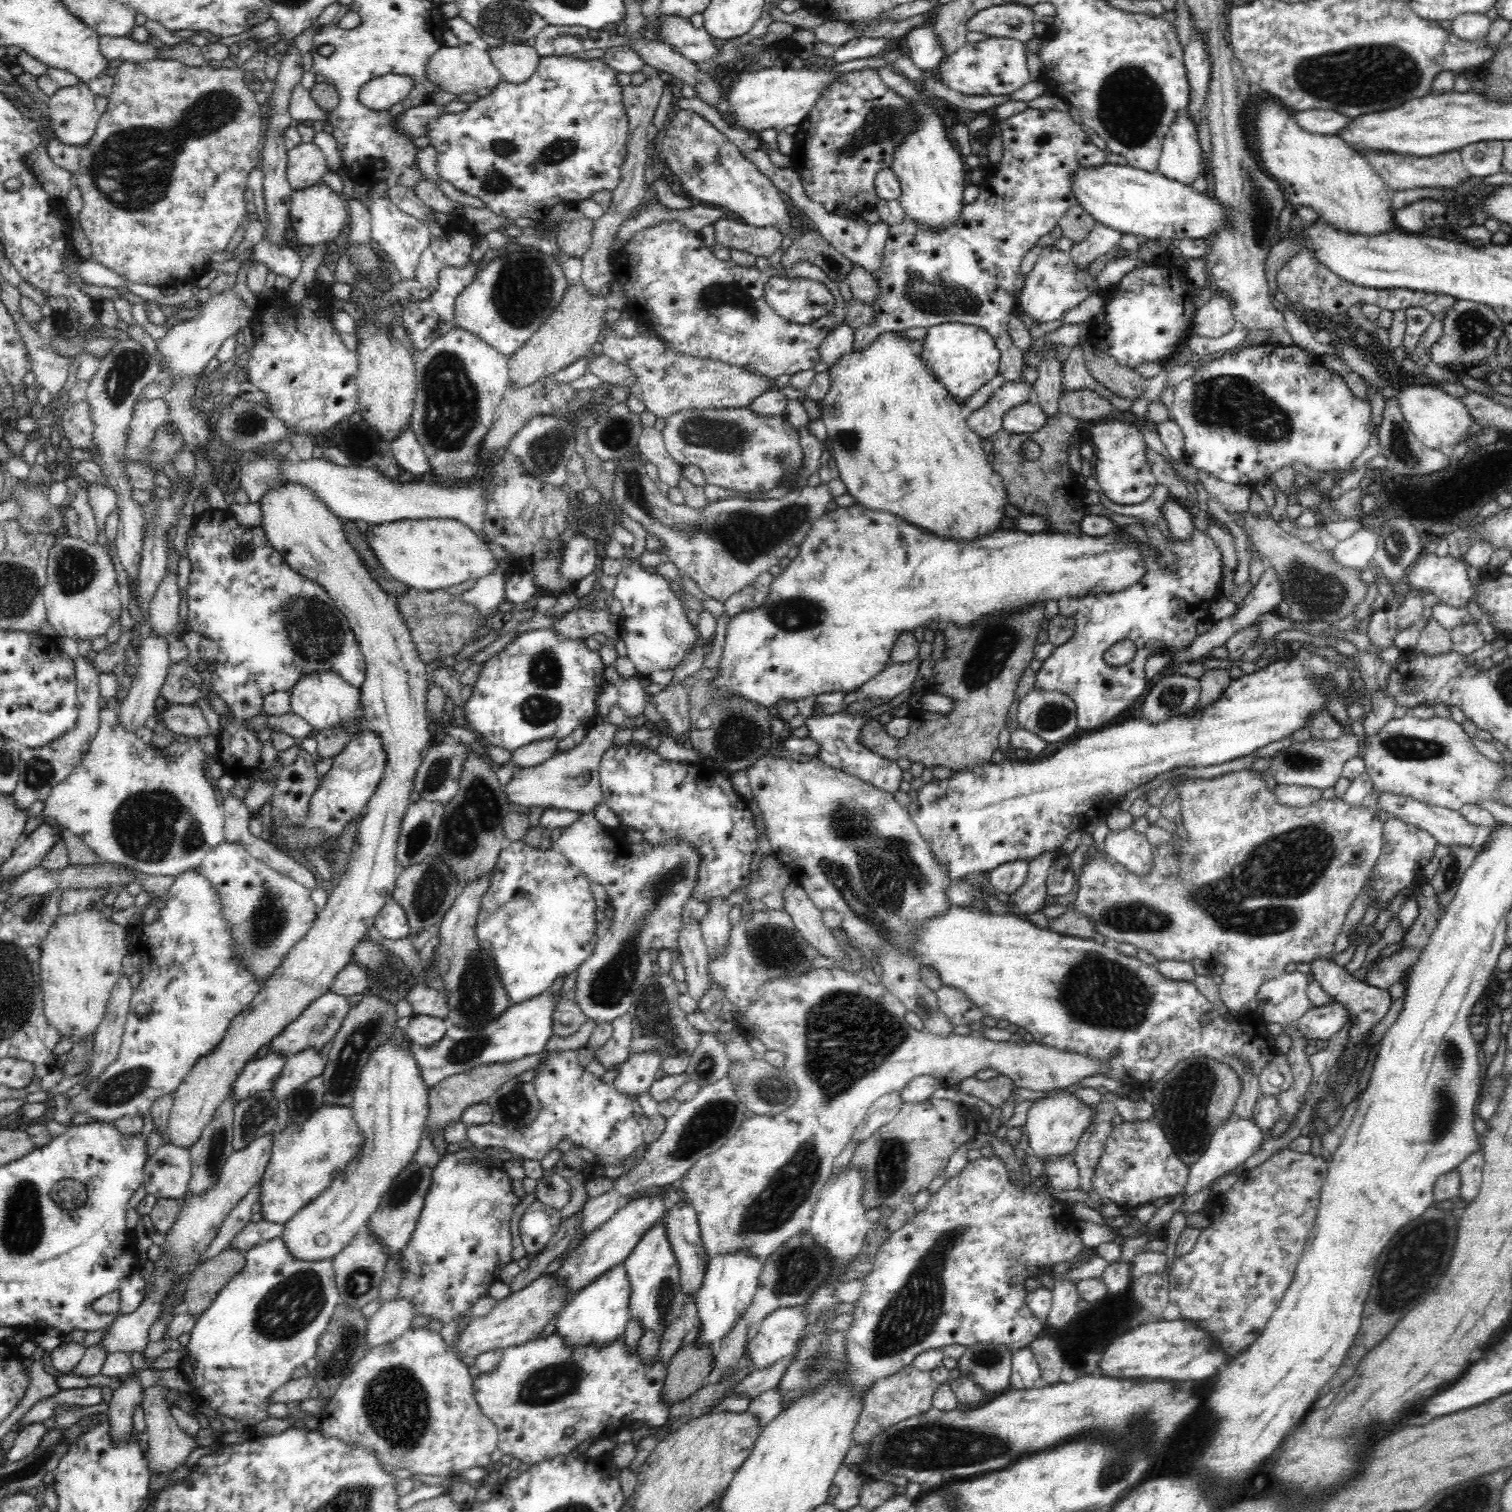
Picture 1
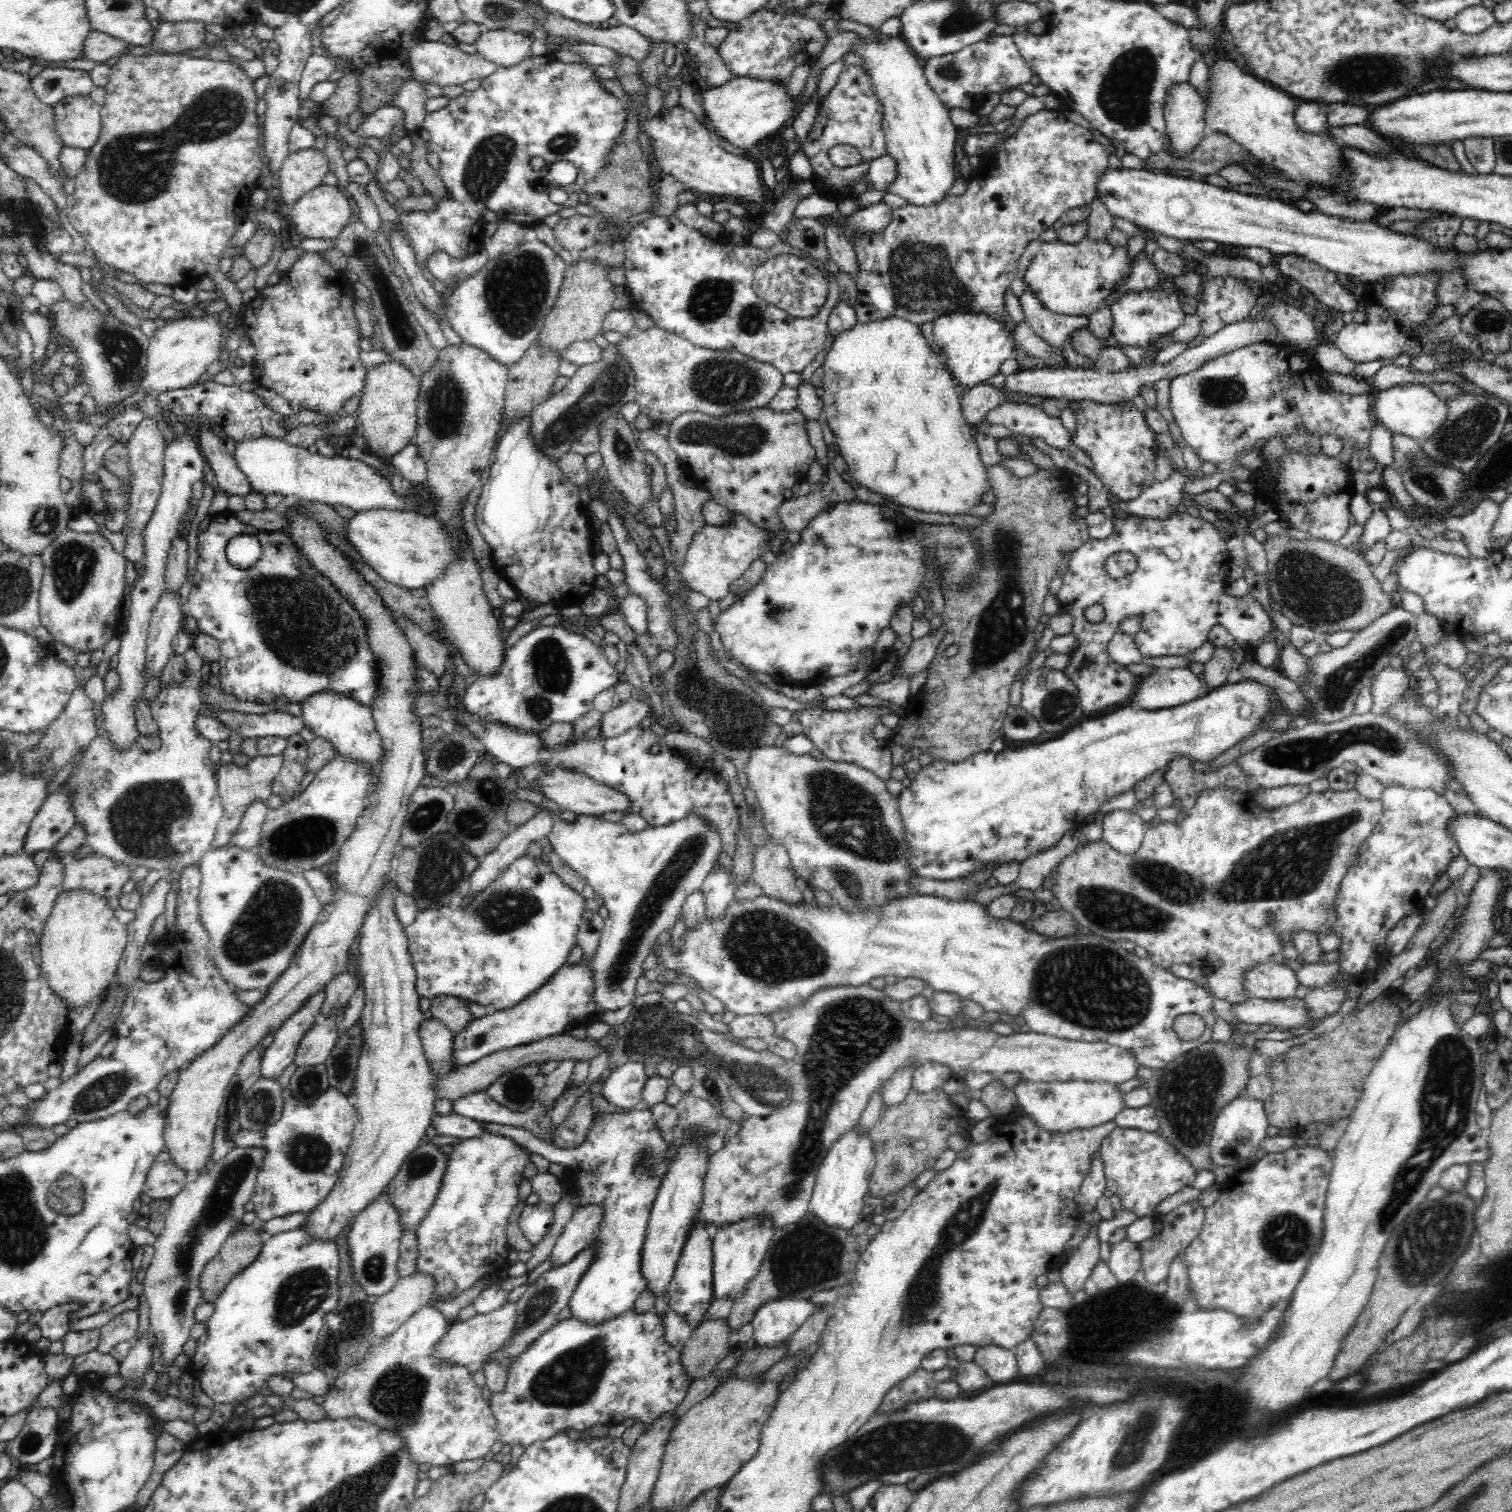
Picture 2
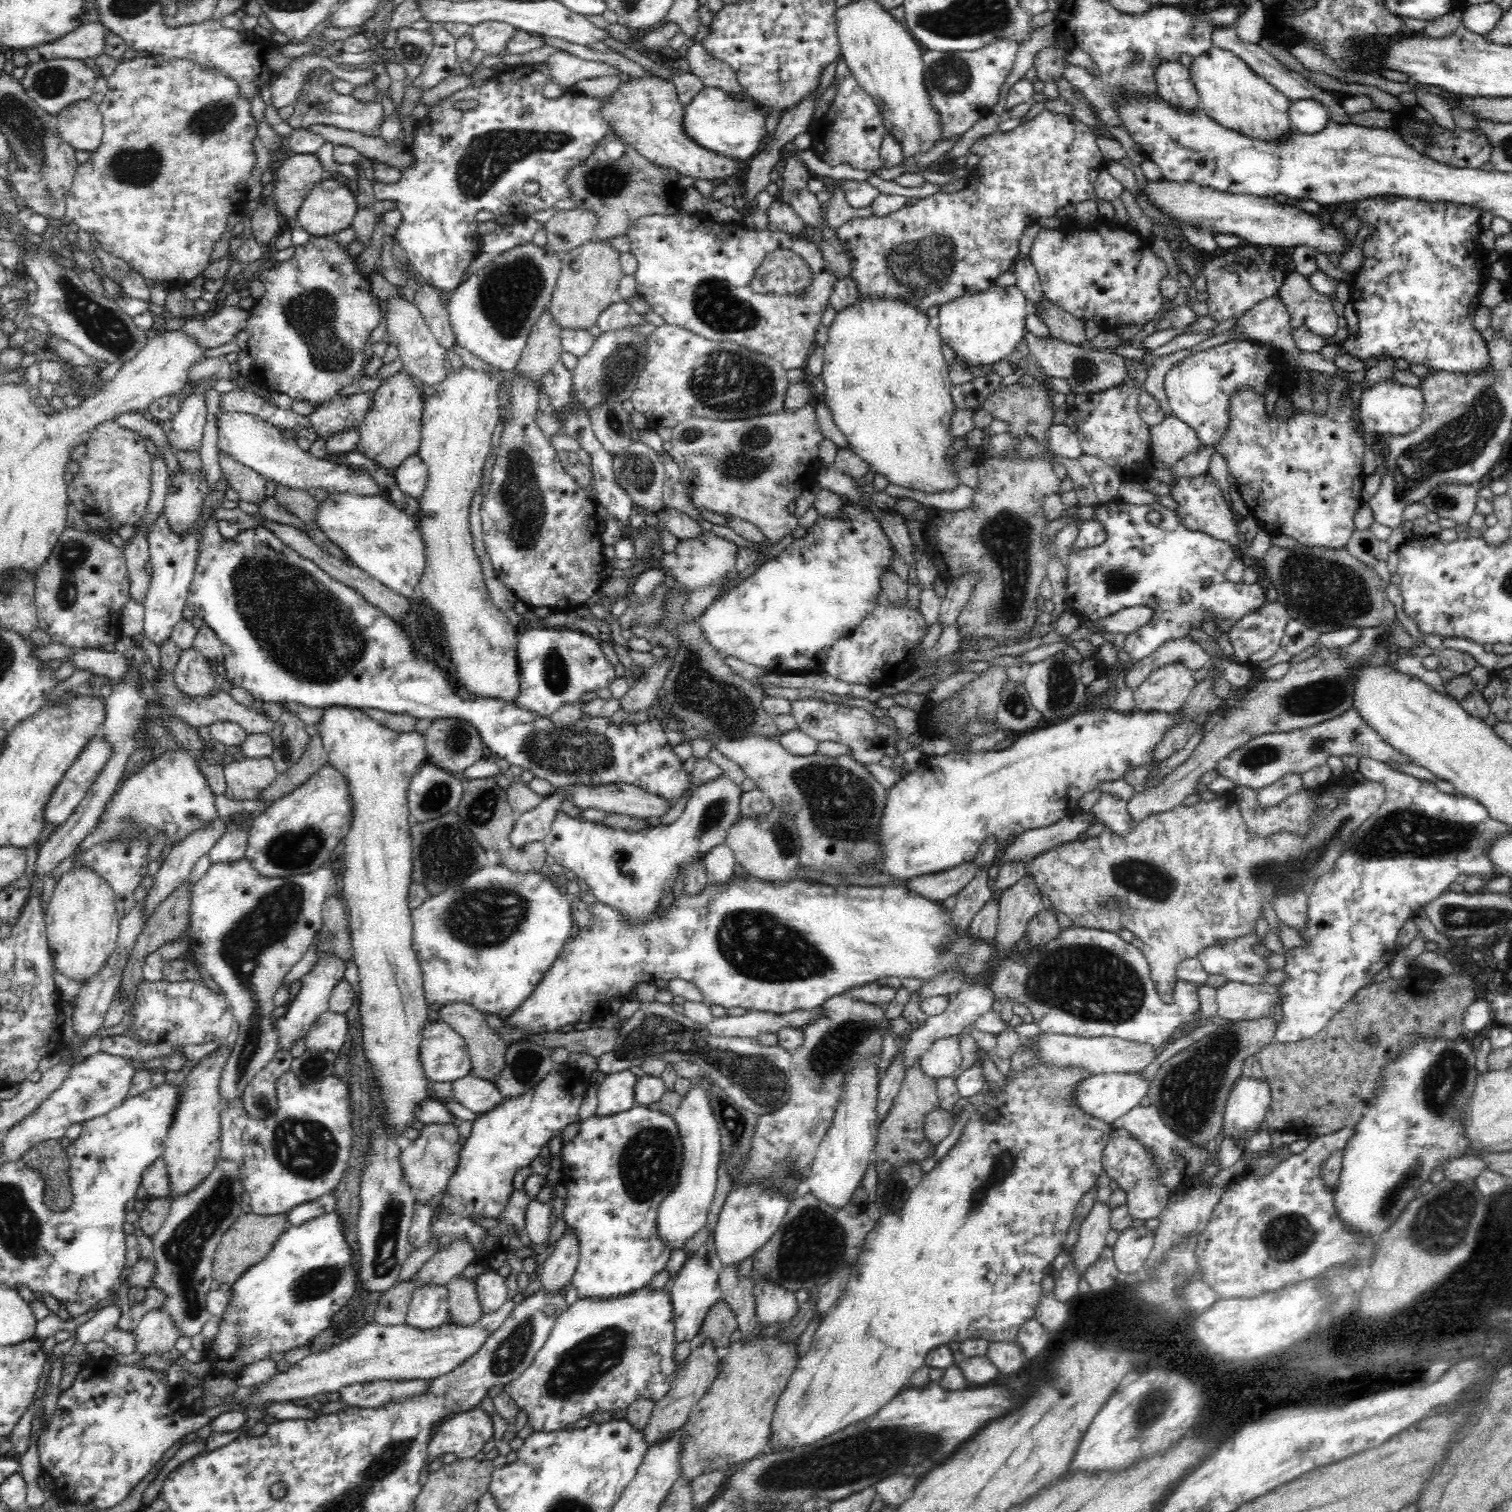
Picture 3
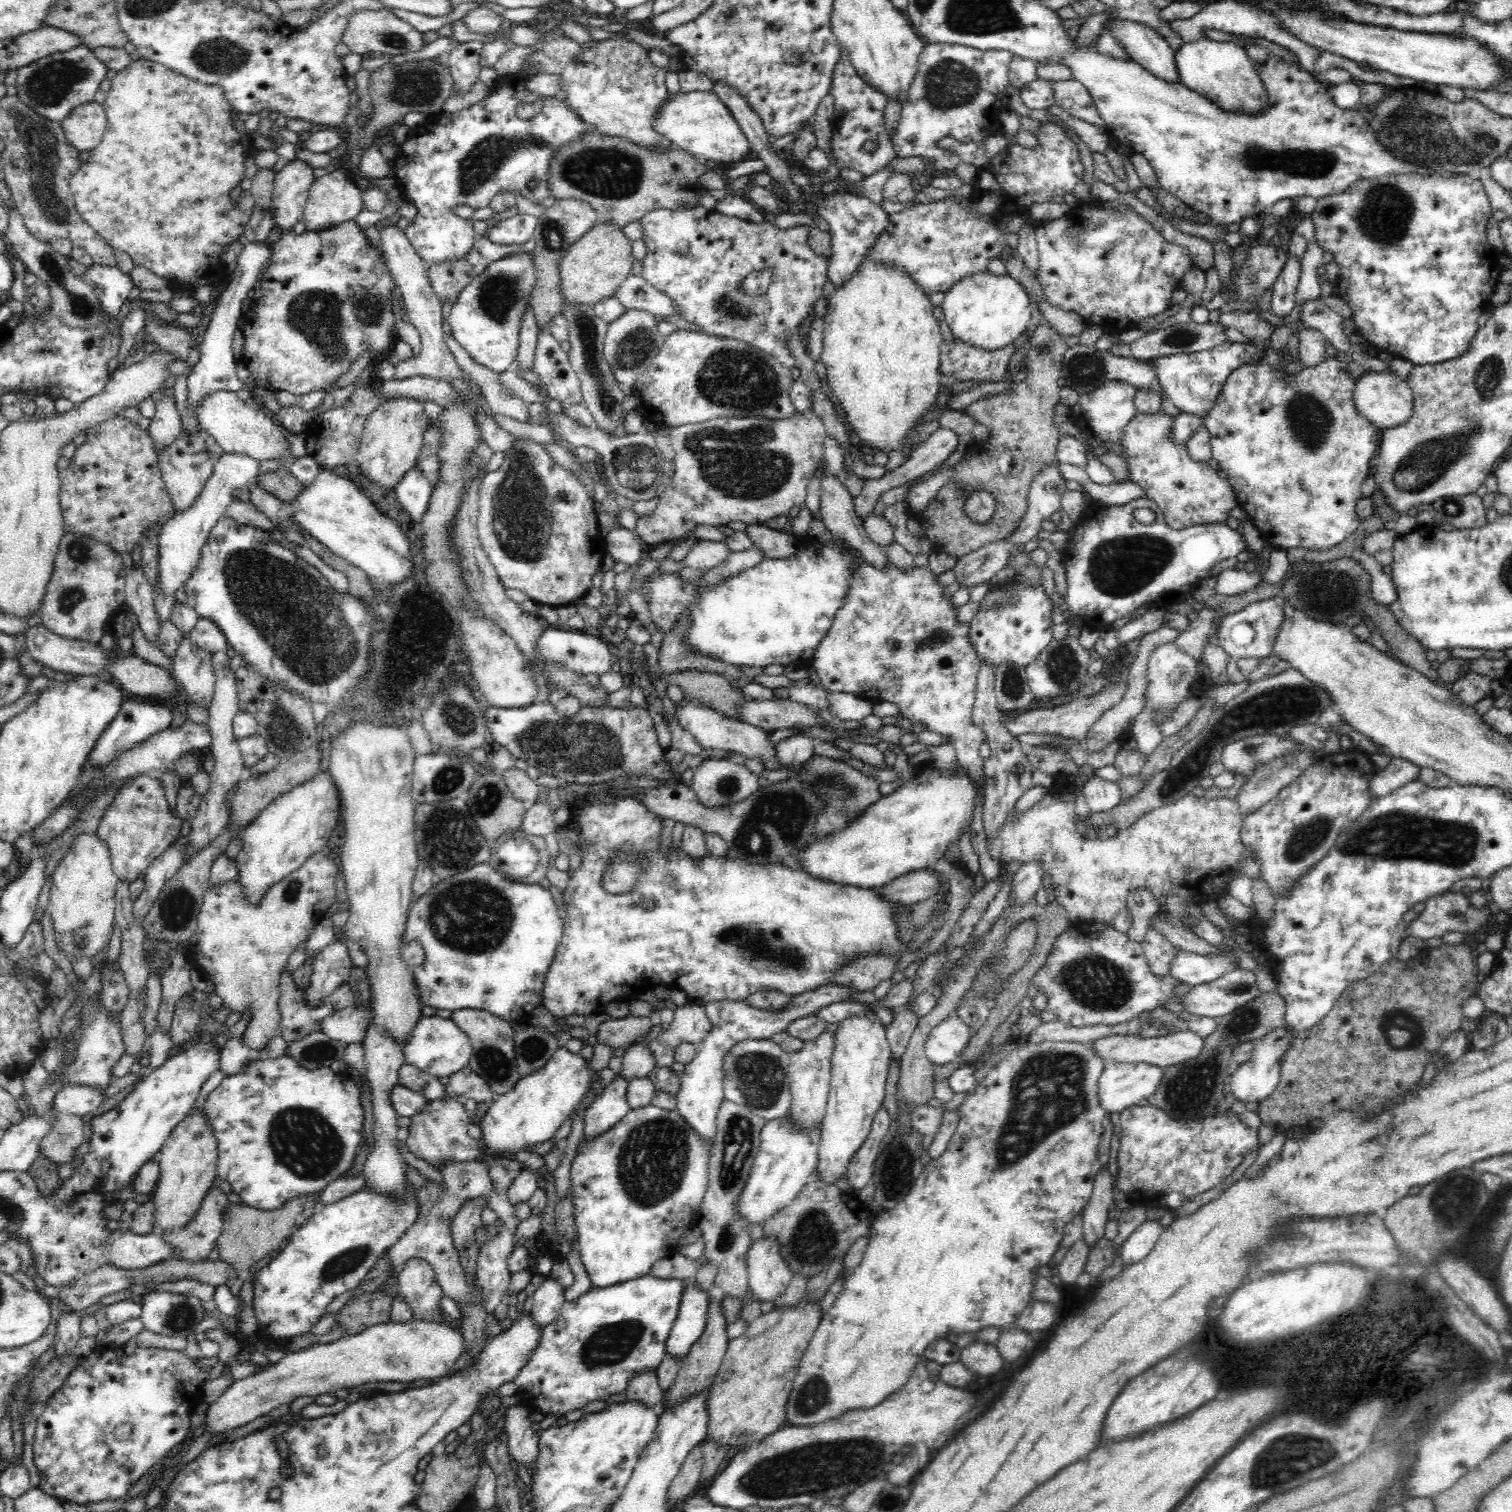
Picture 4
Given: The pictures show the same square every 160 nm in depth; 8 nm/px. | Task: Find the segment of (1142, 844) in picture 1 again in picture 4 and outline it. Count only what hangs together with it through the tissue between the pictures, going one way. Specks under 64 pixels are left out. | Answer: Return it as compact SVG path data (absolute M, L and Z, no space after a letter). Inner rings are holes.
M1095 774L1083 784L1083 794L1092 812L1112 810L1121 802L1121 790L1117 783L1106 781Z

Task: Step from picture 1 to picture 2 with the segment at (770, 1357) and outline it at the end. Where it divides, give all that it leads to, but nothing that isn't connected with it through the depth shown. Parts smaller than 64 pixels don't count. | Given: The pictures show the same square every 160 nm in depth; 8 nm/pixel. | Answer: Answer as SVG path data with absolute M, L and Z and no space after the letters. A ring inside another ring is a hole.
M806 1299L778 1300L764 1304L754 1320L753 1340L758 1348L780 1348L794 1332L823 1306Z

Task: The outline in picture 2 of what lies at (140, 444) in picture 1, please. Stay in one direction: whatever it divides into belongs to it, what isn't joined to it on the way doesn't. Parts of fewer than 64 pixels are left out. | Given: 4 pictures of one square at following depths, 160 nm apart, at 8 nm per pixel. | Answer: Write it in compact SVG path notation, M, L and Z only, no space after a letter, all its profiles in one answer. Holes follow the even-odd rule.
M154 416L145 417L138 424L137 430L126 444L133 481L131 482L131 499L128 511L131 529L129 535L125 538L123 556L137 565L140 565L142 554L144 554L142 530L144 530L146 522L150 520L150 514L152 514L152 510L154 510L154 506L156 506L160 497L162 480L164 480L163 458L167 443L164 440L163 432L161 432L159 425L153 418Z

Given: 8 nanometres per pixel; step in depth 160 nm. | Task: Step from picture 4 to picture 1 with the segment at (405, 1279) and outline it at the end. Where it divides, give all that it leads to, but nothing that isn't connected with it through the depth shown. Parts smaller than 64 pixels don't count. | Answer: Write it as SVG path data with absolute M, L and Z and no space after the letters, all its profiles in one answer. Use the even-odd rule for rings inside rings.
M426 1328L408 1329L404 1334L392 1342L392 1344L386 1344L386 1346L380 1346L380 1348L374 1348L367 1352L363 1358L354 1365L354 1370L348 1375L348 1378L340 1384L338 1391L334 1396L330 1397L326 1403L325 1409L319 1414L320 1424L318 1424L318 1431L322 1437L336 1437L337 1440L341 1440L347 1448L356 1446L361 1450L367 1450L367 1452L373 1452L378 1463L382 1465L382 1468L386 1469L402 1469L407 1470L410 1474L429 1474L432 1476L444 1476L446 1478L453 1475L460 1475L469 1468L487 1468L491 1463L491 1455L494 1450L498 1449L498 1431L494 1426L494 1423L482 1414L478 1403L474 1401L473 1395L473 1379L470 1376L469 1366L462 1363L449 1348L444 1344L442 1336L430 1332Z

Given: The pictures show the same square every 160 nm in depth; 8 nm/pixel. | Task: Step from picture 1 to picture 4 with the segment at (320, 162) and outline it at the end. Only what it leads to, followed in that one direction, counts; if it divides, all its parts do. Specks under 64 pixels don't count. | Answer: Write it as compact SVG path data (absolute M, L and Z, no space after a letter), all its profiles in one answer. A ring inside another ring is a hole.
M294 158L294 160L286 163L282 169L275 174L271 213L280 230L289 232L294 224L303 220L302 216L306 201L308 200L309 190L312 183L316 180L313 172L314 168L307 162L299 158Z

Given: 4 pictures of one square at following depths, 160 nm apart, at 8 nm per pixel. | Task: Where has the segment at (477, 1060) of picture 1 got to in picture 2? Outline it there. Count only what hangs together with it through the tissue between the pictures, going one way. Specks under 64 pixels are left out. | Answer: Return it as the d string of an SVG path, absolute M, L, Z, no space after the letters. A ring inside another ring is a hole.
M576 964L576 966L567 966L560 968L553 978L550 978L546 984L543 984L536 992L530 994L522 1002L516 1006L504 1010L489 1010L488 1014L483 1017L474 1018L460 1030L452 1034L452 1064L454 1068L466 1066L488 1056L495 1052L514 1048L517 1046L527 1045L539 1040L562 1035L566 1033L567 1029L575 1025L584 1025L587 1019L598 1016L599 1011L594 1003L594 983L591 966L583 966L583 964Z

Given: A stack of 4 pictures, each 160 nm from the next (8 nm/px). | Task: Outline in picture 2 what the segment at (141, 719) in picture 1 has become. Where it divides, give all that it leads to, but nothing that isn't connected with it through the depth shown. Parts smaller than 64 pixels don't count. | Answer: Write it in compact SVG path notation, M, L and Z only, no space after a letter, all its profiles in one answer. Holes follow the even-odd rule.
M163 591L152 611L146 660L144 660L144 686L150 679L160 680L164 667L173 656L172 640L179 632L180 598Z

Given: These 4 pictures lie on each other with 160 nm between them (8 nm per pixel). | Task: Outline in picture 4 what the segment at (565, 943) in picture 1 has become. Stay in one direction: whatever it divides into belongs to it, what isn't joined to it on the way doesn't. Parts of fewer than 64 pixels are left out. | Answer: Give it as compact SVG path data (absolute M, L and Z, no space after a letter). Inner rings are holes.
M489 862L476 864L466 872L460 872L447 880L439 882L429 894L424 894L418 898L411 906L407 918L407 927L404 933L404 940L410 942L415 940L420 942L424 948L424 962L420 966L414 967L414 977L419 990L419 999L423 1005L430 1005L436 1009L458 1010L460 1008L471 1008L488 1011L494 1016L504 1019L504 1021L522 1021L540 1005L542 1000L542 986L546 979L554 955L564 932L564 919L560 917L558 907L549 890L544 889L540 883L520 883L516 880L508 880L504 875L490 867Z

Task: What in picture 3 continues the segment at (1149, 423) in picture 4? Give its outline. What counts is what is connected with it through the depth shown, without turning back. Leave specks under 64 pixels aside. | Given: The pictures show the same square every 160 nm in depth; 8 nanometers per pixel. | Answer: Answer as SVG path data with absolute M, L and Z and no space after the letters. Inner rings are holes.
M1207 473L1206 475L1181 479L1175 480L1174 484L1171 484L1171 488L1172 497L1178 503L1178 509L1175 510L1175 513L1182 521L1182 524L1188 530L1202 531L1214 537L1214 539L1218 539L1218 541L1230 543L1234 547L1234 551L1236 551L1236 558L1245 558L1244 562L1246 564L1252 564L1253 562L1242 554L1244 545L1238 537L1237 522L1234 521L1232 512L1228 509L1228 505L1226 505L1220 488L1218 488L1216 480L1212 478L1212 475Z

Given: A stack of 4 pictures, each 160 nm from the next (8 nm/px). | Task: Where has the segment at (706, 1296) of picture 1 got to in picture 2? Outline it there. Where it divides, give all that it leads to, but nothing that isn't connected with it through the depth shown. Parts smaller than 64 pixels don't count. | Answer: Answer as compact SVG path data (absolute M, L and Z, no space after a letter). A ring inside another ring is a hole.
M756 1217L739 1223L730 1223L712 1232L713 1272L712 1300L731 1300L732 1304L745 1291L745 1286L758 1274L768 1246L774 1236L772 1221Z

